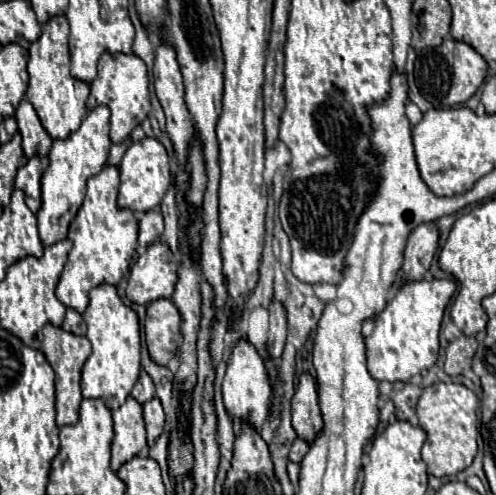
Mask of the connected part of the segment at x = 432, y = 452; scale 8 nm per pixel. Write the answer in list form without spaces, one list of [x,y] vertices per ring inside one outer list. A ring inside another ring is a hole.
[[[437,383],[423,389],[417,403],[419,427],[427,433],[423,445],[423,461],[427,463],[429,475],[457,475],[473,463],[477,453],[477,395],[465,385],[457,383]]]

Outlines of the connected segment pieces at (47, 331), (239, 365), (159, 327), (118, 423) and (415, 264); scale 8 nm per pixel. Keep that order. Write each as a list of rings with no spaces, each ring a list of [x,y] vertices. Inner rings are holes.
[[[47,325],[43,329],[43,355],[55,371],[55,413],[57,413],[57,427],[75,425],[79,421],[79,405],[81,405],[81,369],[91,355],[91,343],[87,337],[77,337],[73,333],[63,331],[61,327]]]
[[[239,339],[233,345],[231,359],[229,359],[229,365],[227,365],[227,373],[225,373],[225,379],[223,379],[223,403],[225,403],[231,417],[247,419],[257,429],[269,417],[269,405],[271,405],[269,375],[267,375],[267,369],[263,365],[261,355],[257,353],[257,349],[247,339]]]
[[[159,299],[147,305],[145,341],[151,359],[165,365],[177,355],[181,343],[181,315],[171,299]]]
[[[129,397],[119,409],[113,411],[113,427],[115,435],[111,443],[111,469],[117,471],[123,463],[147,447],[143,411],[133,397]]]
[[[423,223],[411,231],[403,249],[403,281],[423,279],[439,245],[439,231],[435,223]]]

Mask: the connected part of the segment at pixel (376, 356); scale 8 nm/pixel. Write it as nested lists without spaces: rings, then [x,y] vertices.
[[[423,279],[403,283],[377,319],[365,321],[363,335],[367,343],[367,367],[377,381],[407,383],[413,375],[429,369],[439,353],[439,325],[443,311],[455,293],[451,279]]]

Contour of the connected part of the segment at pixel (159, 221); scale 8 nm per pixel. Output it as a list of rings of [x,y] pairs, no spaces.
[[[147,211],[139,219],[139,247],[145,249],[163,233],[163,217],[159,211]]]

